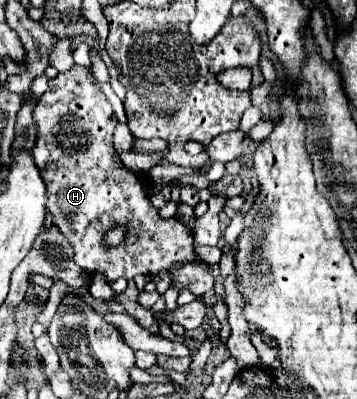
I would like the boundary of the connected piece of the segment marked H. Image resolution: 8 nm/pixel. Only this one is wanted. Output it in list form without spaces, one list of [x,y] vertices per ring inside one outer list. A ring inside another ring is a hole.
[[[74,64],[68,72],[62,72],[54,80],[50,80],[48,90],[40,96],[34,108],[34,118],[38,122],[38,138],[36,138],[32,156],[40,170],[42,180],[46,182],[48,212],[54,216],[54,226],[74,248],[74,262],[82,270],[90,274],[102,274],[106,282],[112,284],[118,278],[132,280],[138,274],[150,276],[160,270],[168,270],[172,262],[200,262],[200,260],[192,260],[194,250],[192,250],[190,228],[176,216],[162,218],[158,214],[158,208],[150,200],[152,184],[142,180],[140,174],[114,164],[112,158],[116,156],[116,150],[114,150],[112,134],[118,120],[102,88],[98,86],[98,80],[94,78],[92,68]],[[114,224],[126,224],[126,228],[130,228],[130,244],[126,244],[126,248],[110,248],[110,252],[106,252],[106,248],[102,248],[102,236]]]

